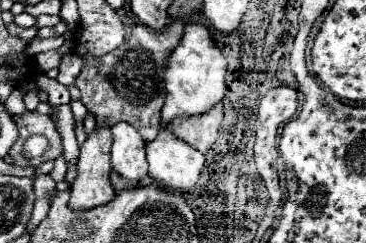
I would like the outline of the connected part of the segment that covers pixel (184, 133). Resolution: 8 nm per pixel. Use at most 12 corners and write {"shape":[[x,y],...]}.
{"shape":[[223,103],[205,115],[173,119],[169,129],[207,153],[223,121]]}

